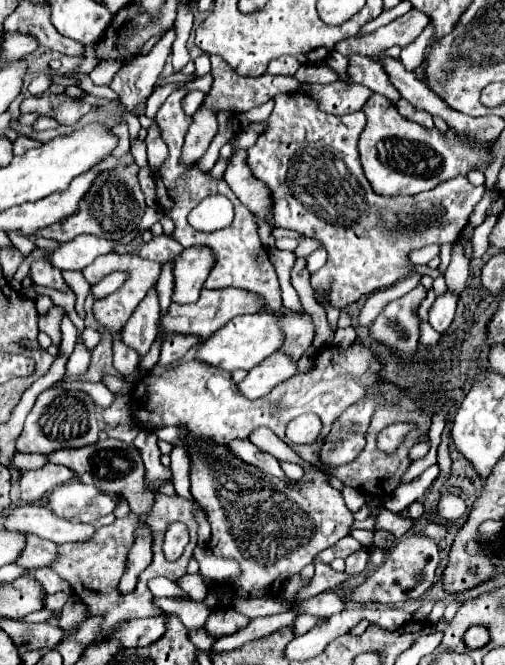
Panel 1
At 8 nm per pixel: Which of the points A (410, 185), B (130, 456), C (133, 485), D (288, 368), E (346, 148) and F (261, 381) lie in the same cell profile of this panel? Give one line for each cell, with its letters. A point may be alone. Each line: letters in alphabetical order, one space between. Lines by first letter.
A
B C
D F
E

